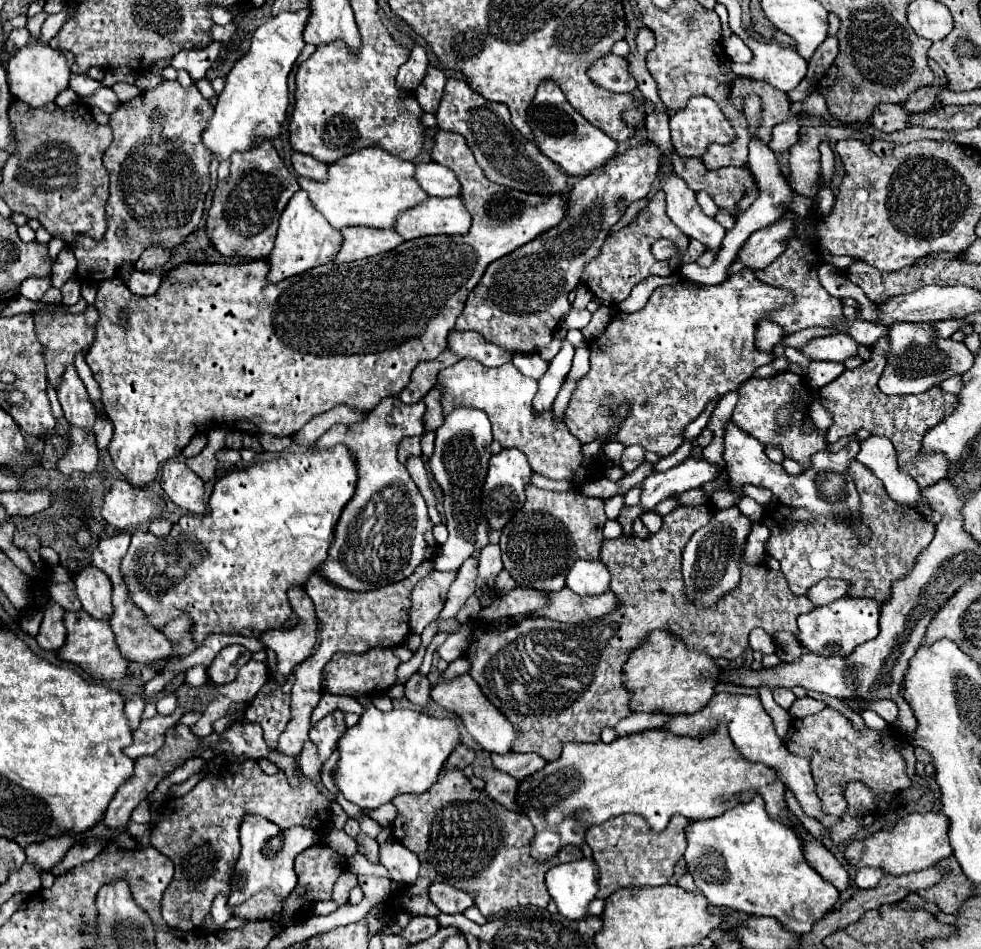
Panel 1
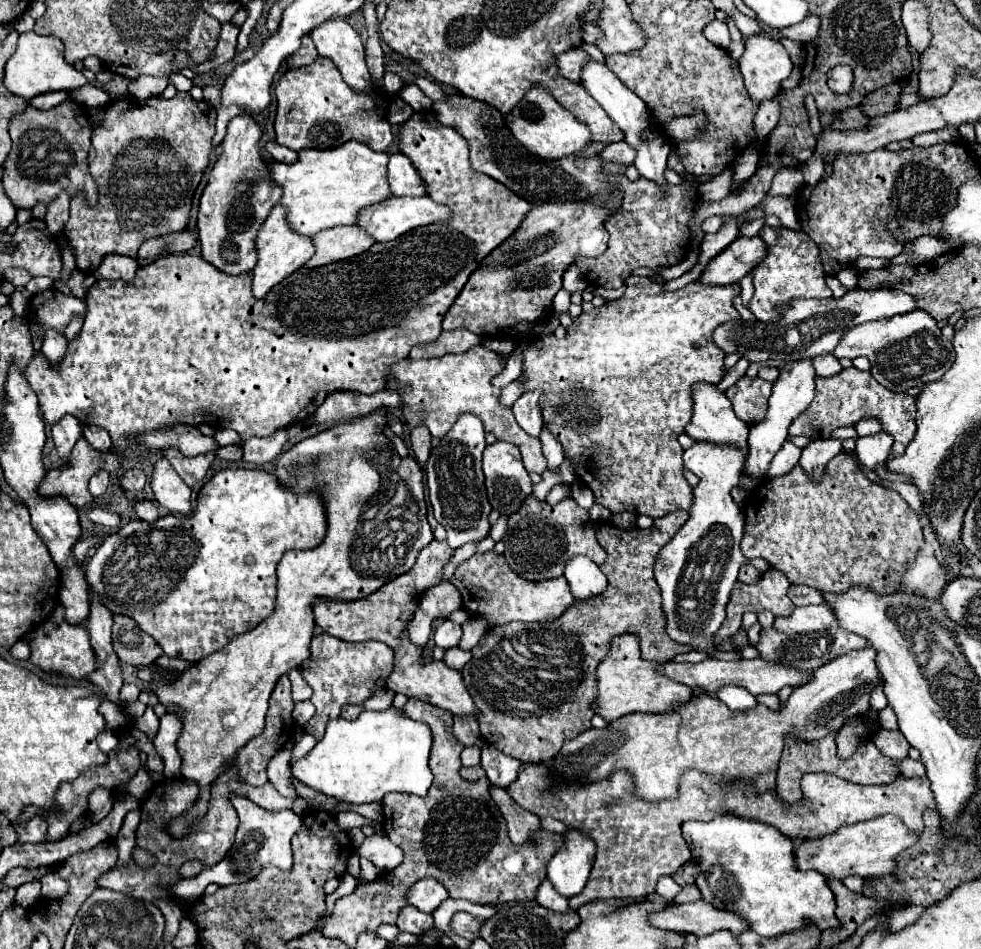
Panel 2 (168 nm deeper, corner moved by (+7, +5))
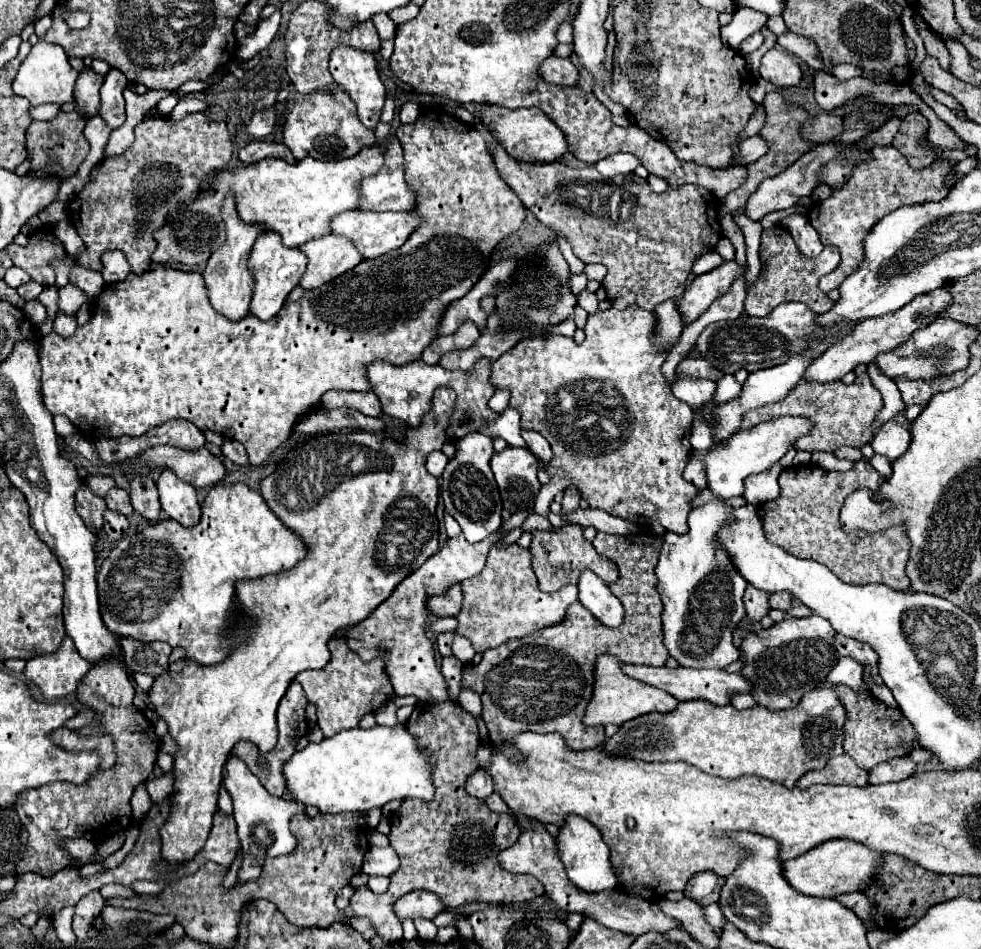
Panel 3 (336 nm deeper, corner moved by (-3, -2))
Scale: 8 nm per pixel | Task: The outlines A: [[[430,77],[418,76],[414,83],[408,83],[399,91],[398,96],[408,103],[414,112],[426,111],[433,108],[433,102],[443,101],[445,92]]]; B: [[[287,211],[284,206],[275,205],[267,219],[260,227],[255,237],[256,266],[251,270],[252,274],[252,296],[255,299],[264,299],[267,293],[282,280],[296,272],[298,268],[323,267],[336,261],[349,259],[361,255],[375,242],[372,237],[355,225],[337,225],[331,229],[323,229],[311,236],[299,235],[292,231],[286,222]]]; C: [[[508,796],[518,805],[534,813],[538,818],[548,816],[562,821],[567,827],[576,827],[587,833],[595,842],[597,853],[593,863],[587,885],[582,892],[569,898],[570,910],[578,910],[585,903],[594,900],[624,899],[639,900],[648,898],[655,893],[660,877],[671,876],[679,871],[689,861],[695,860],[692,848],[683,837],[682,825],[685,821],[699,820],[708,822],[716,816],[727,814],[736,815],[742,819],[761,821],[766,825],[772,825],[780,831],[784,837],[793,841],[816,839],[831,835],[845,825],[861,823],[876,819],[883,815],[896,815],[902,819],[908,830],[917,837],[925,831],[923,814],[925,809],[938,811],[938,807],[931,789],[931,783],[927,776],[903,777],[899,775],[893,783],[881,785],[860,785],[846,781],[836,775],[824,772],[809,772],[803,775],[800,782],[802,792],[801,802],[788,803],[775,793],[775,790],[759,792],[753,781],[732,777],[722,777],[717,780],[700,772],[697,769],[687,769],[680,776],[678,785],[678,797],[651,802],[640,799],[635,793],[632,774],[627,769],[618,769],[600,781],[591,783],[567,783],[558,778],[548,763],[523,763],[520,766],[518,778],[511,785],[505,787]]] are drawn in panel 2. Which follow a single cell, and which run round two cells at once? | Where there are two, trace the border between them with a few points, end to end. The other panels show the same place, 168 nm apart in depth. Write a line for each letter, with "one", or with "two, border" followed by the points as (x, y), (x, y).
A: two, border (413, 83), (423, 92), (433, 101)
B: two, border (311, 236), (310, 240), (314, 251), (305, 265)
C: one

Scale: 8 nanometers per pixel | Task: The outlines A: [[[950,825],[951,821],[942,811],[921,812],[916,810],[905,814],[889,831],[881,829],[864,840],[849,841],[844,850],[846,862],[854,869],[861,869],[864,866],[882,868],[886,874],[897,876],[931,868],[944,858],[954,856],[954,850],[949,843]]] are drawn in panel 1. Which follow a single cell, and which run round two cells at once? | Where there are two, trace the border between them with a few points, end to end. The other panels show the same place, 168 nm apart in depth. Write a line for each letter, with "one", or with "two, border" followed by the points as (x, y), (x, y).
A: one

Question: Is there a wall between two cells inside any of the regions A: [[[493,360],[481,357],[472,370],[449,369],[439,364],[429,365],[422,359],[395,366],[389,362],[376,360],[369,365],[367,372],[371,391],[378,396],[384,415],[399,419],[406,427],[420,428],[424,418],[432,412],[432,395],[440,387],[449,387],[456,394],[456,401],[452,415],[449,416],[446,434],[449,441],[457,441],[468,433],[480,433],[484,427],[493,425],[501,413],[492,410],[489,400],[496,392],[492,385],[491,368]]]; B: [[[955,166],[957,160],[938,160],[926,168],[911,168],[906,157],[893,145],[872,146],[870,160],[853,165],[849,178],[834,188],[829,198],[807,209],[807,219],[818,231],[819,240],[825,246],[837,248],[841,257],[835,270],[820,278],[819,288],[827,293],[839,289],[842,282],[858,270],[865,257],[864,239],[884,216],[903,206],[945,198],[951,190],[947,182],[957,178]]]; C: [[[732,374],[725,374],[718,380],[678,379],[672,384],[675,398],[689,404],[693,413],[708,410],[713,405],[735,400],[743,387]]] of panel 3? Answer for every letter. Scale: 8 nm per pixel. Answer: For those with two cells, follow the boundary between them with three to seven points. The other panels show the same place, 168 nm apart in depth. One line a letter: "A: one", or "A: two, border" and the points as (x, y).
A: one
B: one
C: two, border (716, 382), (713, 396), (706, 404), (708, 408)

